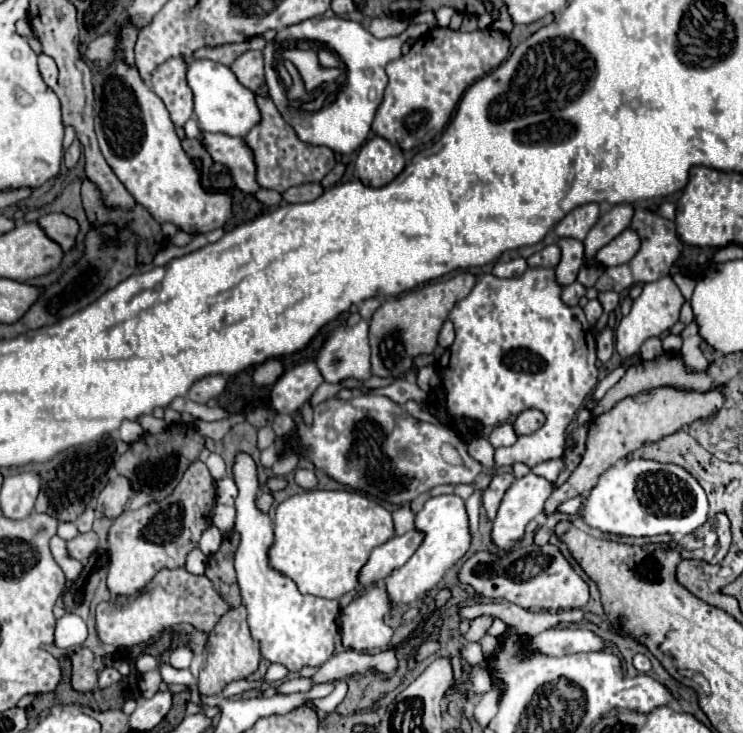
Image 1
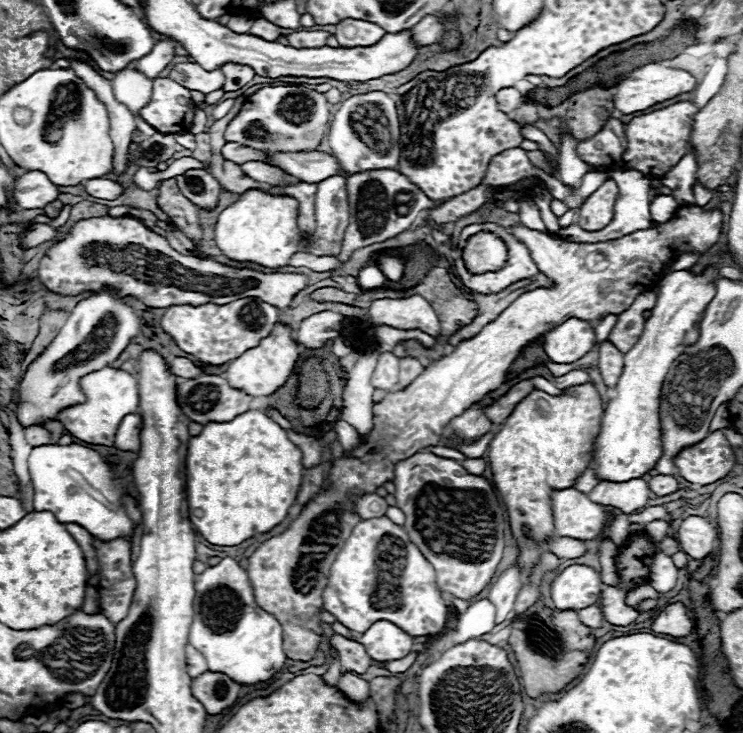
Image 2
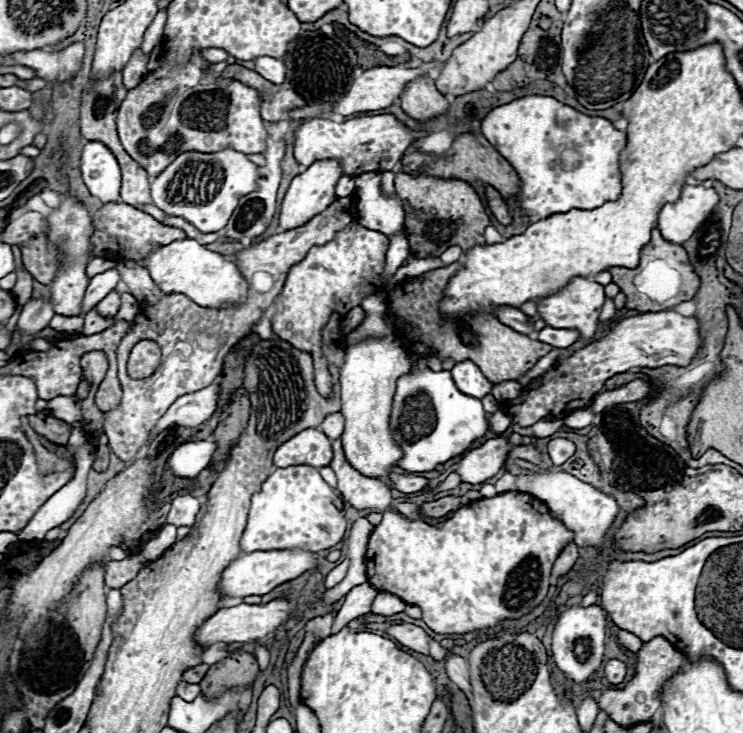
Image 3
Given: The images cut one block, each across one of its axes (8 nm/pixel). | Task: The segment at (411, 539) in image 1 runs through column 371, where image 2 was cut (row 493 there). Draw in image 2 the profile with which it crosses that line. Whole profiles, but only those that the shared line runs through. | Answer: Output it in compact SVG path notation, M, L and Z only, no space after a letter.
M566 488L552 494L554 526L558 536L576 540L596 540L608 520L608 512L602 504L596 504L588 494L576 488Z

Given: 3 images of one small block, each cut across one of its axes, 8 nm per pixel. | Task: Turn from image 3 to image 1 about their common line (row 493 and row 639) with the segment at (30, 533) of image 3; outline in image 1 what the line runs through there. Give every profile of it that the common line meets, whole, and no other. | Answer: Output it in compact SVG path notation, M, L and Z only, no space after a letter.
M66 614L64 618L58 620L56 624L56 646L58 648L70 648L70 646L84 644L86 638L88 638L88 630L80 616Z

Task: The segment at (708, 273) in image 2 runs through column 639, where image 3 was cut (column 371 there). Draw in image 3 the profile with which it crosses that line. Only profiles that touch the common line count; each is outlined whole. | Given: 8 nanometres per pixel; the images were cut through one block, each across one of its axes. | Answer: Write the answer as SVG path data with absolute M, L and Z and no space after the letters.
M394 334L380 340L362 340L346 348L344 366L340 370L342 414L346 418L342 444L348 462L364 476L390 478L392 468L398 466L400 458L404 456L402 448L392 438L390 410L396 392L396 382L400 376L410 372L410 368L412 364L404 342Z

